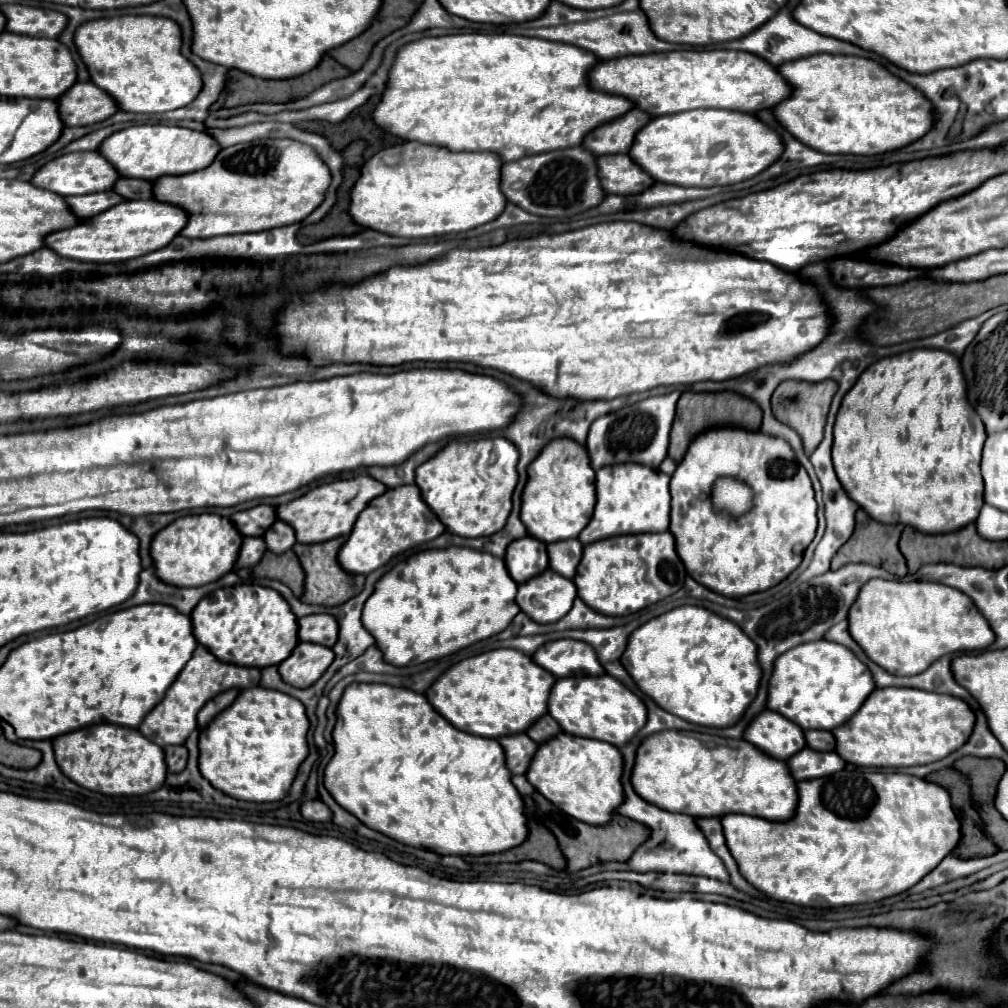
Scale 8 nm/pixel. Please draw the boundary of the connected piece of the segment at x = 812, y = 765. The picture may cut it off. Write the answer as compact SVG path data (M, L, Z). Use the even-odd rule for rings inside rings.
M804 747L796 755L792 755L786 761L786 765L788 765L792 777L796 781L800 781L800 779L816 779L816 777L832 775L832 773L844 769L846 763L836 751L820 753L820 751L814 751L810 747Z

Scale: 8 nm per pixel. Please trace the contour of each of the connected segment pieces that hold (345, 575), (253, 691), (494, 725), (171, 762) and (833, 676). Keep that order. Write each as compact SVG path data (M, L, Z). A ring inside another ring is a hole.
M346 537L340 539L330 539L328 543L312 543L312 545L304 545L304 543L296 543L294 545L294 553L298 555L304 573L306 573L306 581L304 581L304 595L302 601L304 603L312 603L312 605L340 605L346 603L348 599L352 599L352 595L358 595L364 587L366 577L364 575L352 575L348 571L344 571L338 563L338 551L344 545Z
M250 687L200 731L200 773L212 787L242 801L280 801L308 755L308 719L304 705L282 691Z
M494 649L452 665L424 695L456 729L498 739L512 733L524 733L526 727L546 713L546 701L554 681L556 677L538 667L528 655L516 649Z
M164 747L164 755L166 755L166 765L170 773L180 773L186 767L186 759L188 759L188 751L186 747Z
M820 639L792 647L792 651L786 651L780 655L780 659L776 659L772 677L768 681L766 707L784 715L792 723L798 723L798 727L804 731L832 731L858 711L872 689L874 681L870 671L852 651L848 651L844 645Z

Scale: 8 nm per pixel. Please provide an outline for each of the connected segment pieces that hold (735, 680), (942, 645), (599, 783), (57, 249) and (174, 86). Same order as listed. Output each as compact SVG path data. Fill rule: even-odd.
M696 605L676 607L632 631L620 663L632 675L638 689L646 693L654 703L660 703L660 707L664 707L666 711L672 711L674 715L680 715L682 719L688 719L690 723L702 727L734 725L742 717L750 701L756 697L762 675L756 661L756 645L742 633L742 629L736 623Z
M870 579L848 611L848 631L862 647L870 661L884 667L892 675L918 675L930 667L938 657L956 651L980 651L992 645L994 633L988 621L974 607L972 599L952 587L930 581L886 581Z
M558 733L556 737L540 743L532 767L528 767L526 779L548 801L560 807L570 817L588 823L604 825L610 821L614 809L622 803L622 755L616 747L604 741L572 737L570 733Z
M156 199L122 201L118 207L102 211L102 215L94 215L92 219L80 219L70 229L46 235L44 247L52 249L60 257L74 261L118 263L166 247L184 229L186 221L186 211L170 203L160 203Z
M122 15L82 23L74 45L96 87L110 93L122 111L164 113L188 105L202 87L198 69L180 53L180 27L168 17Z

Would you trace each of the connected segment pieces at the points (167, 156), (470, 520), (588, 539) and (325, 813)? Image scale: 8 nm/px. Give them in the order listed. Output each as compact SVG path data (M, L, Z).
M134 125L112 133L102 141L98 151L104 151L104 155L108 155L108 161L112 167L116 167L116 171L120 171L120 177L154 181L162 175L184 175L208 167L218 155L220 145L204 131L166 125Z
M476 439L468 443L448 443L434 457L416 469L416 485L420 487L426 505L442 519L442 523L460 537L488 537L500 531L512 509L512 493L518 485L518 449L514 443L498 439Z
M624 463L606 465L596 471L596 507L590 523L582 529L578 539L588 545L614 535L628 533L660 533L668 529L670 523L670 477L660 469L648 465Z
M312 799L312 801L304 801L300 805L300 813L304 819L308 821L330 821L330 809L320 801L320 799Z

